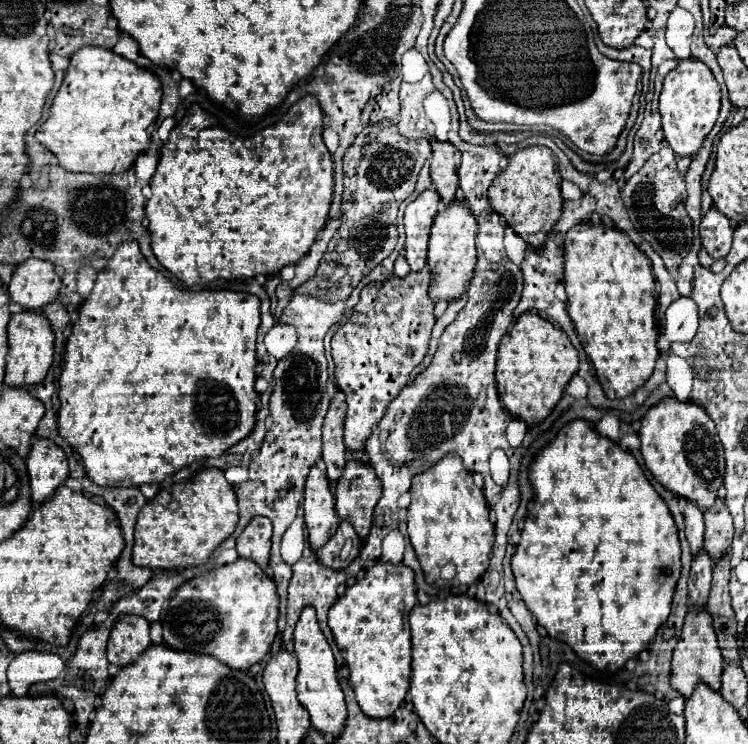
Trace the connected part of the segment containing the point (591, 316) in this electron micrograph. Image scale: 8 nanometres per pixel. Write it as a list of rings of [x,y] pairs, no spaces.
[[[580,223],[566,233],[564,245],[564,285],[568,293],[568,315],[576,327],[576,333],[590,357],[596,377],[610,399],[628,397],[654,371],[658,359],[658,325],[656,325],[656,279],[644,253],[632,245],[628,235],[620,229],[606,229],[602,223]]]

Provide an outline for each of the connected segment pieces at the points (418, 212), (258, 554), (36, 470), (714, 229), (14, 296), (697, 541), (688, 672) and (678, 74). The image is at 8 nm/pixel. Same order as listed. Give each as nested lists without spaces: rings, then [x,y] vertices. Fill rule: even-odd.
[[[434,189],[424,191],[418,199],[408,203],[404,213],[406,227],[406,259],[412,271],[420,271],[426,267],[426,251],[428,237],[434,217],[438,215],[440,197]]]
[[[254,517],[238,537],[236,551],[240,557],[252,559],[262,569],[266,569],[270,561],[270,537],[272,523],[268,521],[268,517]]]
[[[48,439],[34,441],[26,467],[30,475],[30,489],[34,503],[44,503],[46,499],[50,499],[52,493],[58,487],[62,487],[70,475],[64,451]]]
[[[712,207],[706,217],[700,223],[700,241],[702,247],[708,251],[708,255],[718,261],[728,255],[732,245],[732,223],[724,213],[720,213],[716,207]]]
[[[24,261],[14,269],[8,293],[14,303],[18,303],[24,311],[42,313],[46,305],[50,305],[60,291],[60,277],[54,271],[50,261]]]
[[[686,501],[686,507],[684,507],[684,519],[686,519],[686,539],[690,543],[692,555],[696,557],[704,547],[704,519],[702,519],[702,513],[698,509],[692,509],[692,505],[688,505],[688,501]]]
[[[690,607],[680,641],[676,643],[674,649],[674,657],[672,657],[672,675],[670,675],[670,687],[674,691],[678,691],[684,699],[688,699],[692,695],[692,691],[696,689],[696,685],[704,683],[714,691],[720,691],[720,677],[724,671],[724,659],[722,653],[718,649],[716,643],[716,633],[712,627],[712,617],[708,615],[708,611],[694,611]]]
[[[696,59],[678,61],[678,67],[664,77],[660,93],[660,115],[664,139],[672,147],[676,159],[694,157],[706,135],[712,131],[720,111],[720,85],[712,77],[712,71]]]

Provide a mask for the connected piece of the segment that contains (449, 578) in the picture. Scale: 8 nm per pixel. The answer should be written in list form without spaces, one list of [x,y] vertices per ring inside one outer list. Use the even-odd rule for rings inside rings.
[[[448,455],[446,459],[438,461],[424,473],[412,479],[412,503],[408,507],[408,537],[420,561],[420,567],[426,575],[426,583],[441,589],[460,587],[460,585],[474,585],[482,579],[488,569],[492,545],[494,545],[494,525],[490,523],[490,509],[484,499],[482,489],[478,489],[472,481],[470,471],[464,469],[460,457]]]

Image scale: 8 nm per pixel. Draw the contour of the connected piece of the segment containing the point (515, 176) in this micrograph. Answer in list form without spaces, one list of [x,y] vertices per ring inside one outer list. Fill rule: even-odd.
[[[528,147],[516,151],[516,155],[510,157],[508,167],[494,179],[488,197],[490,207],[504,217],[504,221],[532,247],[542,249],[548,233],[556,225],[556,221],[562,215],[562,195],[560,195],[560,183],[562,177],[556,169],[556,155],[552,165],[552,149],[548,147]]]

